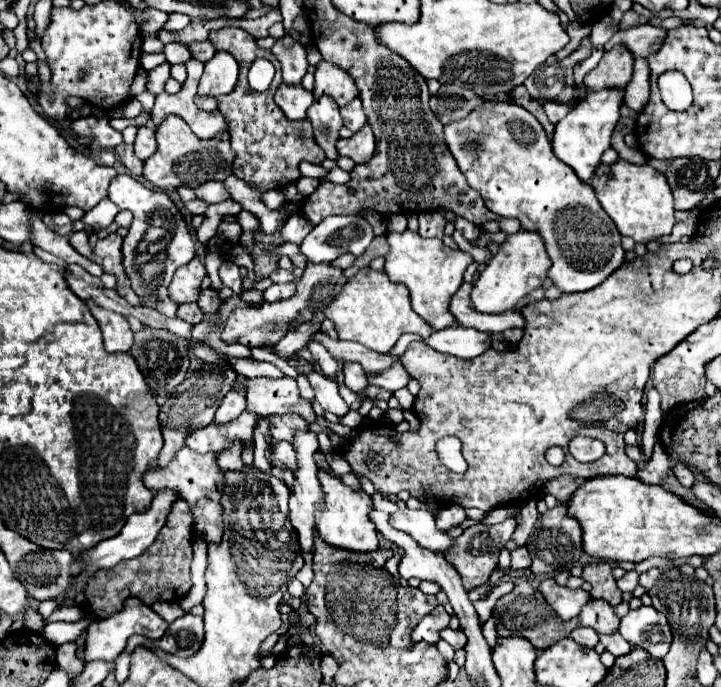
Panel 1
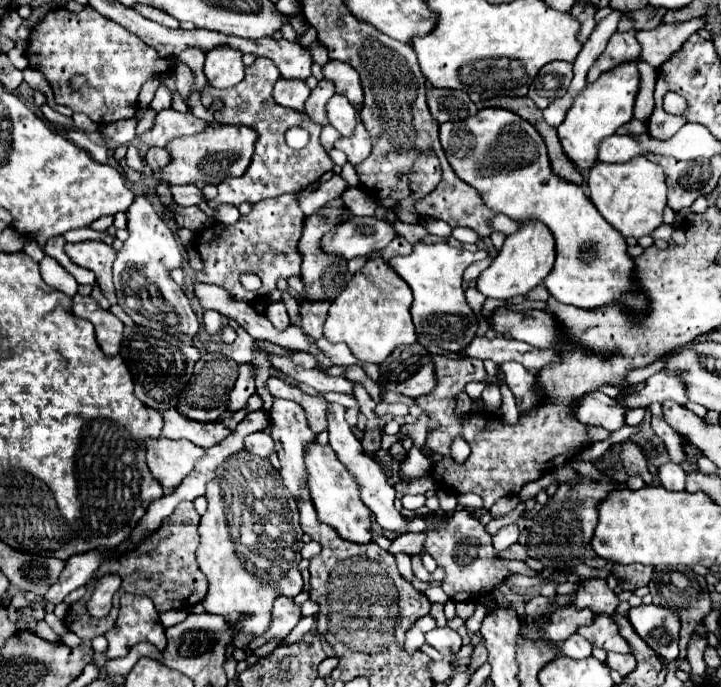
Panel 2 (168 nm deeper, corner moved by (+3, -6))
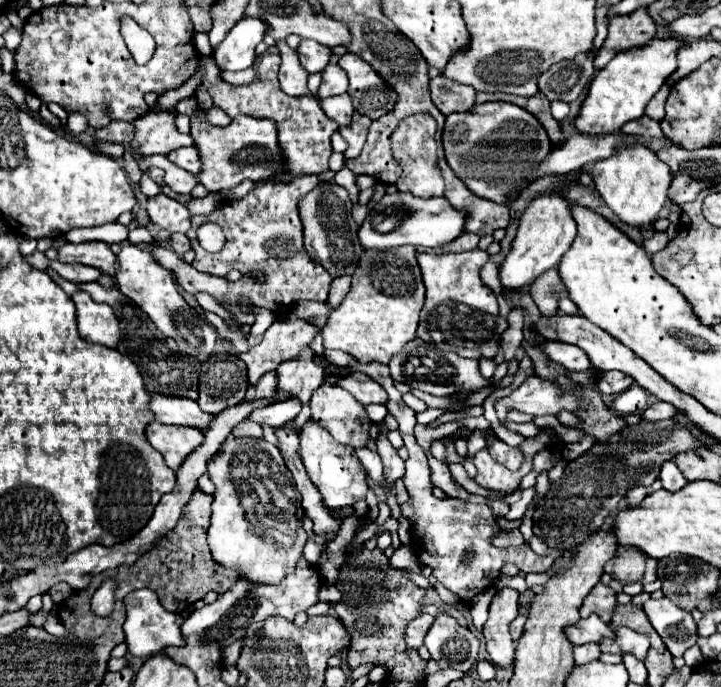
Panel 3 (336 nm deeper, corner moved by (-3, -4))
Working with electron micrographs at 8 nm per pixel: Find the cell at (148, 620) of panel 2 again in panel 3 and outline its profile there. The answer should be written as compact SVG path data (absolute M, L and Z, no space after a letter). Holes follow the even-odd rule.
M135 590L129 596L125 596L125 606L127 606L127 620L123 624L123 630L125 630L125 636L127 636L125 642L127 642L129 652L133 656L145 658L145 656L159 654L167 646L185 646L185 640L183 640L183 634L181 634L181 624L183 624L185 618L181 614L167 612L159 604L155 592Z

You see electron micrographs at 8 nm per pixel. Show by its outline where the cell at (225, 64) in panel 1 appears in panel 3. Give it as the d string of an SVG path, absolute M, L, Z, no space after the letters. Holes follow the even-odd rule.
M241 18L215 48L213 58L221 70L245 70L255 62L255 48L263 42L267 24L259 18Z

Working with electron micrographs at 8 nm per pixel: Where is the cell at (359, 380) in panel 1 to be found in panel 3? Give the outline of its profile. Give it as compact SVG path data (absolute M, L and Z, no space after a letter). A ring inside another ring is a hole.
M383 426L383 430L379 432L377 438L377 452L383 458L383 468L385 468L385 478L389 482L397 482L403 478L405 474L405 462L397 456L397 450L387 442L387 426Z

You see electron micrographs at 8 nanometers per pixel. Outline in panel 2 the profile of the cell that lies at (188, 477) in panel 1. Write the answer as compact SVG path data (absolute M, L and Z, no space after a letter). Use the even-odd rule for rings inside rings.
M157 438L157 440L147 440L147 466L153 474L153 478L167 490L173 490L179 486L179 480L183 480L195 466L195 462L205 454L203 448L187 442L187 440L169 440L169 438Z

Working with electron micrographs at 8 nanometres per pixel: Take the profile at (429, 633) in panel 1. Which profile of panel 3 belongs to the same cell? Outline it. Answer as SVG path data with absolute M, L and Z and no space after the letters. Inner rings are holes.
M419 614L405 630L405 642L409 644L409 648L419 648L423 644L423 638L427 634L427 630L433 624L433 616L431 614Z

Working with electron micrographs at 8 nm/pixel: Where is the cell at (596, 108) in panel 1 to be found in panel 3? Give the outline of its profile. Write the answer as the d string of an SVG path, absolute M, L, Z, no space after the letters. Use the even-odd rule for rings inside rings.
M653 38L645 46L619 52L591 82L589 96L583 102L575 126L581 134L609 134L617 132L625 122L643 116L651 96L677 70L677 52L685 46L681 38Z

